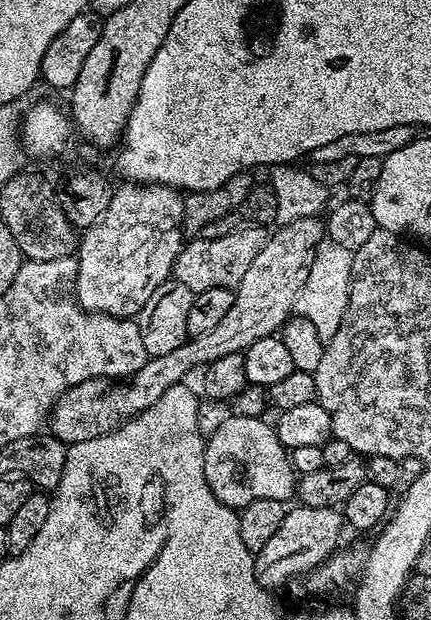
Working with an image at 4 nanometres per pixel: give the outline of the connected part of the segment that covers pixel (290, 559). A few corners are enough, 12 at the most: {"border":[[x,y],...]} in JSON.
{"border":[[292,507],[255,556],[276,590],[335,555],[339,508]]}

